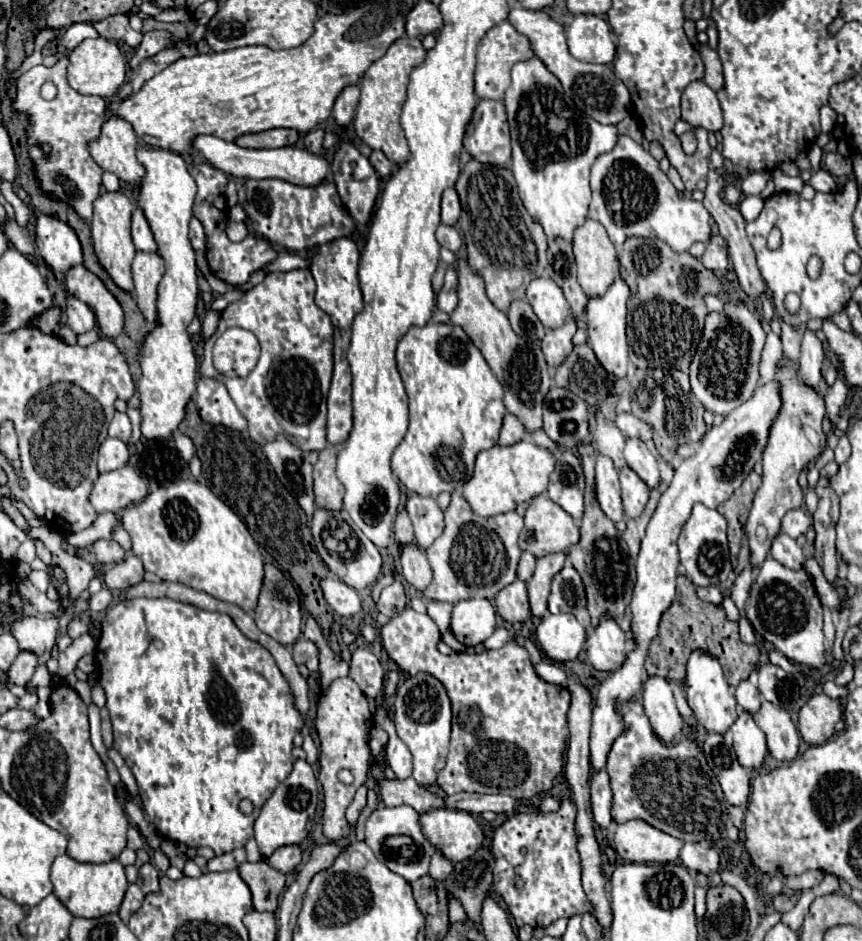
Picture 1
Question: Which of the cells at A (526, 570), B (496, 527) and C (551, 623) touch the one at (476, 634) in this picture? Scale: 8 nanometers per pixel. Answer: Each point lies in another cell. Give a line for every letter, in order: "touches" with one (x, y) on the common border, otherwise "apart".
A: apart
B: touches (472, 598)
C: apart

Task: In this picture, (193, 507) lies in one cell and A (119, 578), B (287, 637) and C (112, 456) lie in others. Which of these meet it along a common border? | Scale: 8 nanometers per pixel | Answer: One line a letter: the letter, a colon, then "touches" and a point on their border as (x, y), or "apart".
A: touches (141, 561)
B: touches (261, 586)
C: apart

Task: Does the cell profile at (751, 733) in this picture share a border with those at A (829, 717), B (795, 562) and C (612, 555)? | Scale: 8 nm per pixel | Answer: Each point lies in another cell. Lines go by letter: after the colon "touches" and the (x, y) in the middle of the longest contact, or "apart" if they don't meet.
A: apart
B: apart
C: apart

